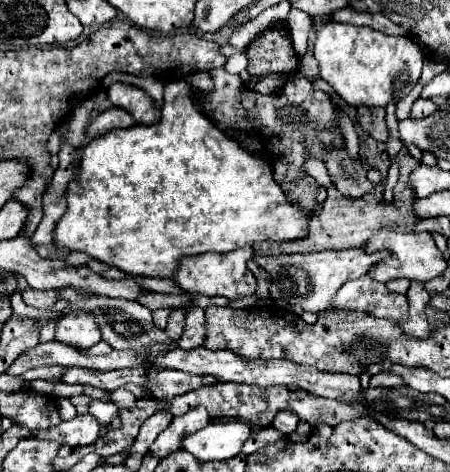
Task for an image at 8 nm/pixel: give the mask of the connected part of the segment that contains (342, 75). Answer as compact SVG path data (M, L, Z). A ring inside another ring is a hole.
M329 21L317 31L317 39L313 45L313 55L321 65L321 77L335 89L335 93L353 107L385 107L387 103L401 101L417 83L423 65L423 53L415 41L407 37L393 37L371 27L353 27L347 23Z

